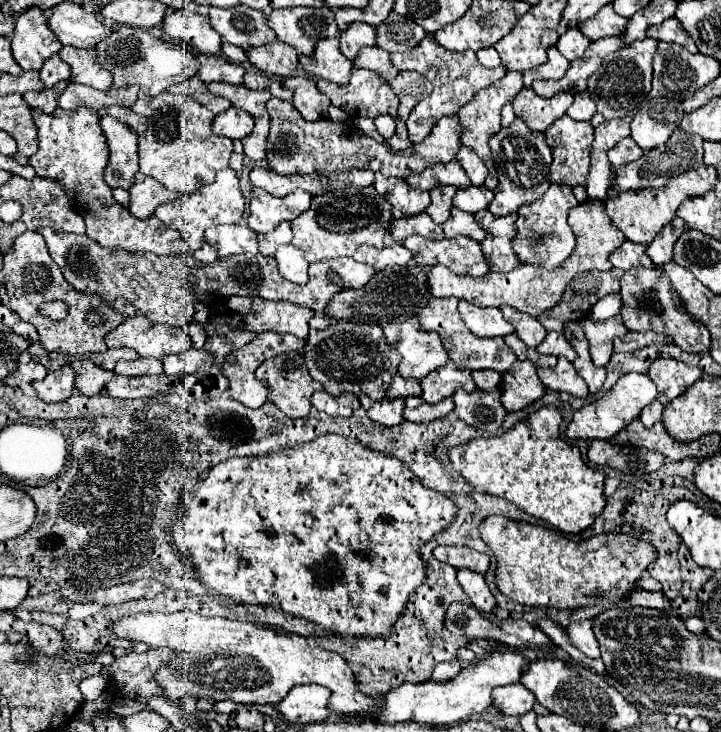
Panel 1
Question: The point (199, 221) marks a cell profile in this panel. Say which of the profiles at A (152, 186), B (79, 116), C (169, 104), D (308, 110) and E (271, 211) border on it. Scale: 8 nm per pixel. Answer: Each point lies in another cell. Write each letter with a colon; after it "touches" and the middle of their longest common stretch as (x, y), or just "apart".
A: touches (166, 202)
B: touches (174, 229)
C: touches (205, 184)
D: apart
E: touches (247, 207)

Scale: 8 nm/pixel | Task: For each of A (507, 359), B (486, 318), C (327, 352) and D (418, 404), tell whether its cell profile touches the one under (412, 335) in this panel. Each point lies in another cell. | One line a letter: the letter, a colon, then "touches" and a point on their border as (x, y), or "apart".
A: touches (436, 335)
B: apart
C: touches (392, 347)
D: apart

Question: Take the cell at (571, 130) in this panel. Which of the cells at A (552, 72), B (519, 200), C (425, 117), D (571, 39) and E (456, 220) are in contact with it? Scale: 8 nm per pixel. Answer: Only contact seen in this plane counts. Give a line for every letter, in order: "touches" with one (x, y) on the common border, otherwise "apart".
A: apart
B: touches (551, 156)
C: apart
D: apart
E: apart

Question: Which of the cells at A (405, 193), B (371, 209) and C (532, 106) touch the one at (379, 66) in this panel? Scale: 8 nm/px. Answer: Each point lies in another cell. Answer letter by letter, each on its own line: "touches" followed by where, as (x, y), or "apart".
A: apart
B: apart
C: apart

